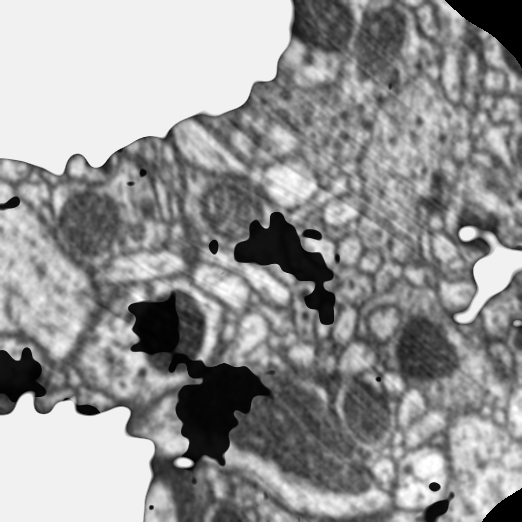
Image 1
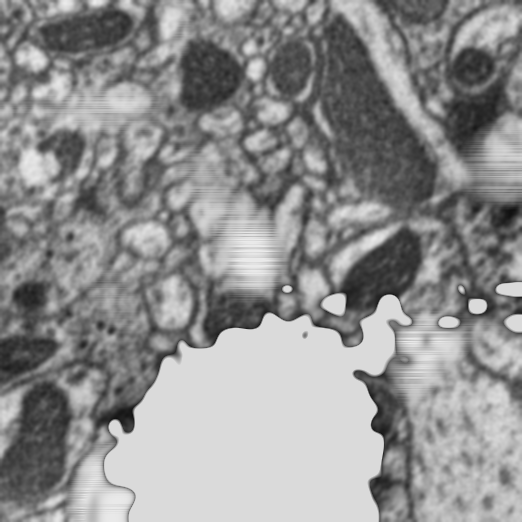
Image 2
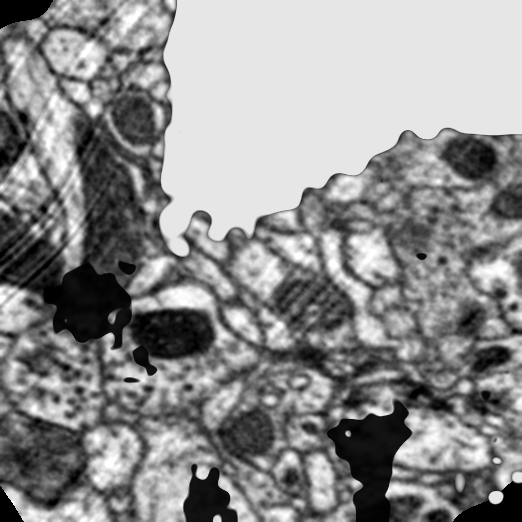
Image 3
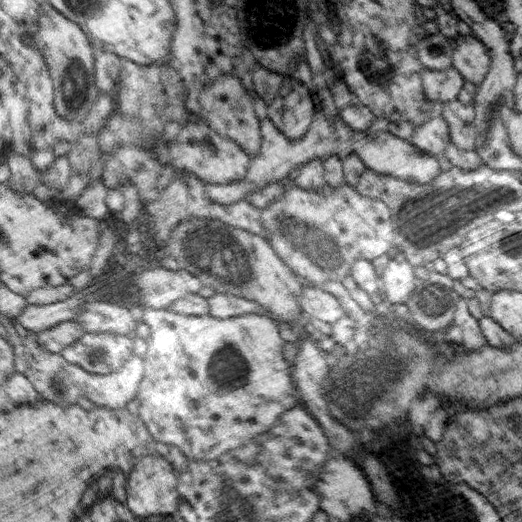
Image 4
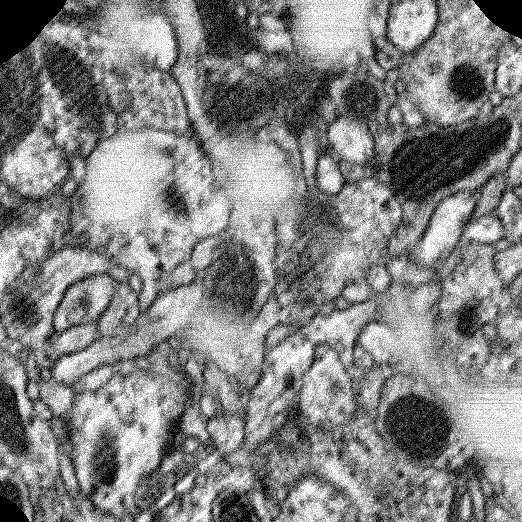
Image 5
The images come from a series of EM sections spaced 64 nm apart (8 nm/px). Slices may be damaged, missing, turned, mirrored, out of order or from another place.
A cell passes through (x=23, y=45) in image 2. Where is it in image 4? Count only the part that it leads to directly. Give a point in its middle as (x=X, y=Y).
(x=471, y=57)

